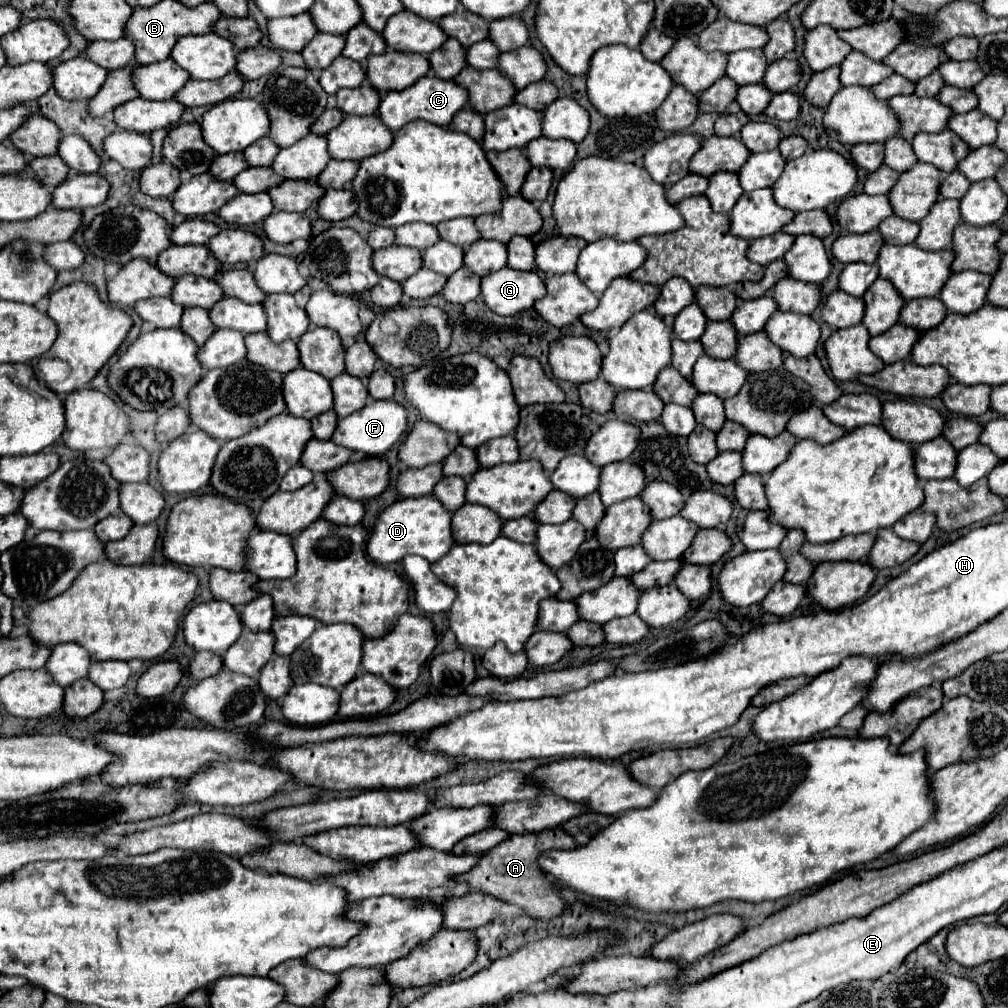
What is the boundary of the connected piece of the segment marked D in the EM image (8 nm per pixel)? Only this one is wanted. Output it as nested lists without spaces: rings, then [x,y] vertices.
[[[435,496],[401,498],[379,512],[367,540],[367,554],[373,562],[379,564],[399,562],[407,554],[417,554],[429,562],[437,562],[453,546],[453,536],[449,526],[451,526],[451,514],[439,504]]]

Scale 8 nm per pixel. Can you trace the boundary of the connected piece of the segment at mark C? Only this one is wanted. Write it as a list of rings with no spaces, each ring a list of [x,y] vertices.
[[[423,76],[419,78],[411,88],[399,90],[399,92],[387,92],[379,102],[379,118],[381,122],[391,130],[397,132],[401,126],[405,126],[411,120],[427,120],[437,126],[447,126],[451,118],[467,106],[467,90],[457,86],[453,80],[441,80],[435,76]]]

